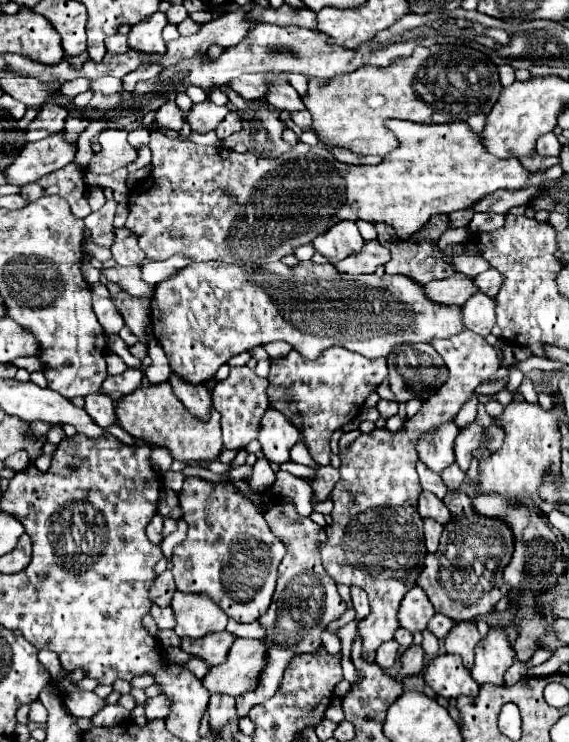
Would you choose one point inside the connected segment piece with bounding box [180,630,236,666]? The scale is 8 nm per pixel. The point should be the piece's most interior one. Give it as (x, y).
(213, 648)

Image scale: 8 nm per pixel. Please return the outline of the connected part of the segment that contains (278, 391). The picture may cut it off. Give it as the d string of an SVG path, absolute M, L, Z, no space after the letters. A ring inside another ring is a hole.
M342 346L326 350L318 360L302 358L300 352L292 350L284 358L272 360L270 366L270 404L276 406L286 418L294 412L304 416L304 438L308 452L314 462L330 464L330 438L344 424L354 420L364 400L376 392L378 384L388 376L386 358L368 360L358 352L350 352Z

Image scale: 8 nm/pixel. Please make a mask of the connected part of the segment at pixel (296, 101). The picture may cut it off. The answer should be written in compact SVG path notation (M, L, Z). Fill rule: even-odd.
M278 82L278 86L274 86L274 90L270 90L270 94L266 94L266 100L280 110L288 110L288 112L306 110L298 92L286 82Z

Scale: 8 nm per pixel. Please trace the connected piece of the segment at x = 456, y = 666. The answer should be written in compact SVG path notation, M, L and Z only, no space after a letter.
M442 654L428 660L424 668L424 680L436 694L444 698L458 698L458 696L476 696L478 684L470 678L470 672L464 668L462 658L454 654Z

